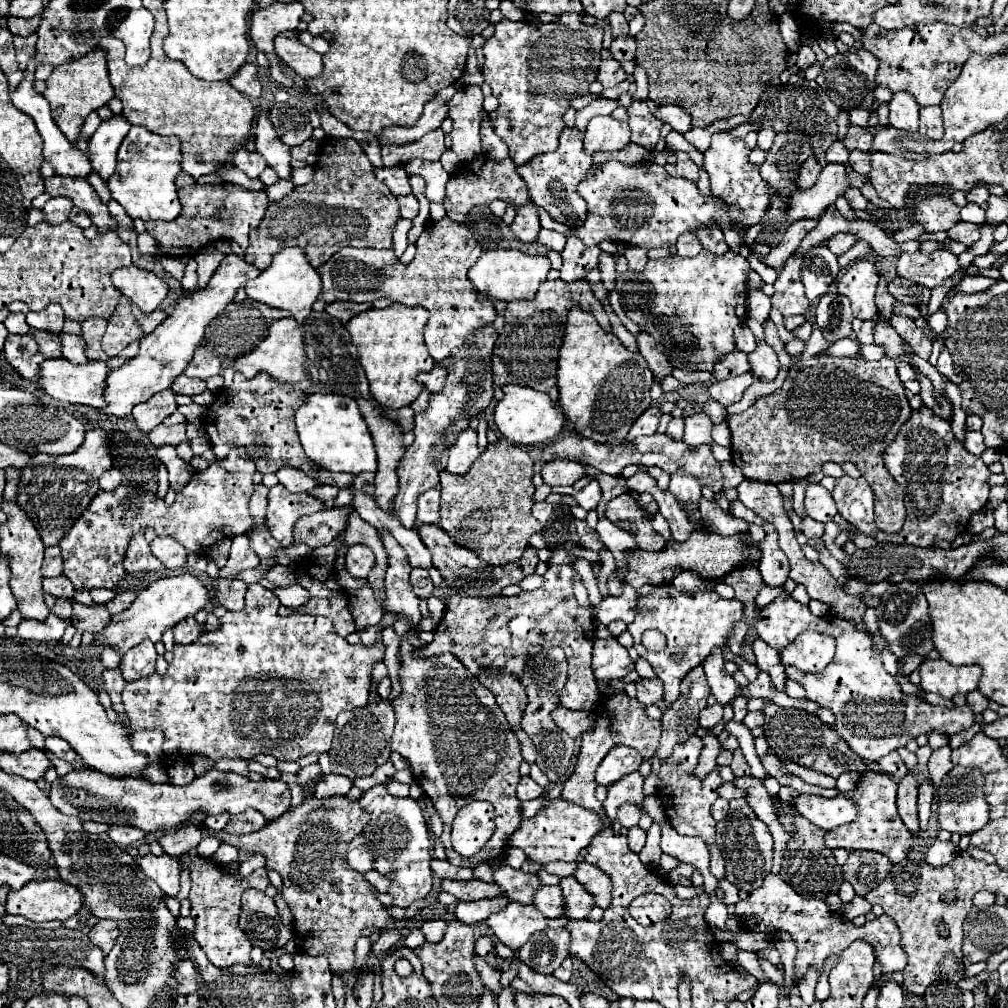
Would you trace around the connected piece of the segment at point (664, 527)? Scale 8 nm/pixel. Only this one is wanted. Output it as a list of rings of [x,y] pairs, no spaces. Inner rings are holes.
[[[655,513],[653,515],[653,519],[651,519],[651,525],[653,525],[653,529],[657,531],[657,533],[661,533],[667,541],[671,539],[671,531],[669,531],[669,525],[667,525],[667,519],[661,515],[661,513]]]

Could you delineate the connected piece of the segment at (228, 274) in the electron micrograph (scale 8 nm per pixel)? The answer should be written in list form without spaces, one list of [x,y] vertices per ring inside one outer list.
[[[229,253],[221,261],[221,265],[215,271],[215,277],[209,281],[209,285],[205,289],[193,291],[181,303],[177,303],[173,313],[153,333],[149,333],[141,339],[139,355],[133,357],[123,367],[109,373],[107,387],[105,387],[105,401],[109,405],[103,411],[109,415],[125,417],[131,413],[133,405],[147,401],[151,395],[155,395],[163,389],[169,389],[173,379],[179,377],[185,371],[185,367],[189,365],[195,349],[203,341],[205,327],[211,323],[211,319],[215,319],[227,307],[227,303],[233,301],[237,289],[243,287],[247,279],[257,277],[257,273],[259,273],[259,269],[255,269],[255,265],[247,263],[243,257],[239,257],[235,253]]]

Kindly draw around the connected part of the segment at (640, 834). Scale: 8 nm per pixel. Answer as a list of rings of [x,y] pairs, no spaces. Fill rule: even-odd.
[[[631,827],[629,833],[627,833],[627,839],[629,839],[629,847],[631,851],[639,853],[647,841],[647,833],[641,829],[641,827]]]

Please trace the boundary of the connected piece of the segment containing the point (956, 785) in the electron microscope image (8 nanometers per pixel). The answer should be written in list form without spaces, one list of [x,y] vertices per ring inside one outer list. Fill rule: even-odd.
[[[955,765],[941,781],[937,795],[939,795],[939,807],[937,807],[937,821],[941,829],[947,829],[951,833],[975,833],[977,829],[985,827],[989,821],[989,805],[983,799],[983,781],[985,773],[981,769],[963,769],[961,765]]]

